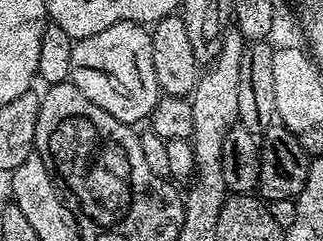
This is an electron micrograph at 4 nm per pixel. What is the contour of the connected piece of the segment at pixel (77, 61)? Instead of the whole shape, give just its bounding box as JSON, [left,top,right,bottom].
[71,22,159,124]

